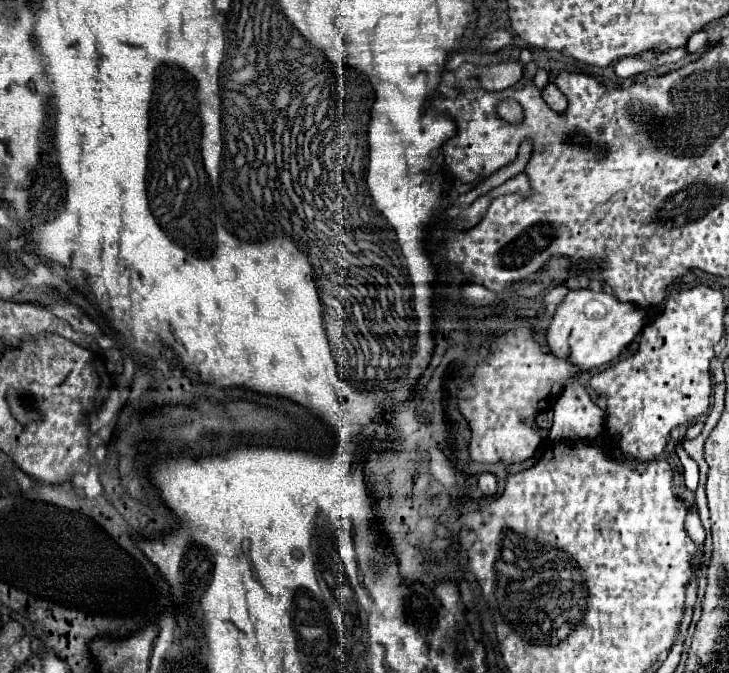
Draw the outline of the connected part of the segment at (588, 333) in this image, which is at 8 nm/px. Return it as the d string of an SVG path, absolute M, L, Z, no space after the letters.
M592 288L570 290L558 304L552 324L546 332L550 350L560 358L570 358L580 370L600 368L620 356L620 352L642 330L646 310L638 304L620 302L612 292L596 292Z

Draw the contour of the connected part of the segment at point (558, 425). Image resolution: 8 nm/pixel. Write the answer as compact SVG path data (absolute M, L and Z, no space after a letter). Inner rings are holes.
M572 382L564 388L553 406L553 424L550 428L552 442L564 440L594 440L604 422L604 412L590 400L586 388L580 382Z

